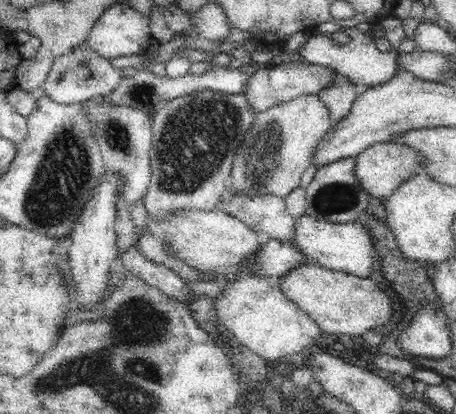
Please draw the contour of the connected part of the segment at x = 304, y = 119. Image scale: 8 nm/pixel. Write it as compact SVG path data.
M308 96L296 98L286 104L276 104L272 108L256 114L256 122L250 132L244 136L243 143L236 152L232 166L229 194L233 196L277 196L285 199L300 186L302 176L312 166L316 148L326 132L331 128L331 120L327 108L320 102L319 97Z

